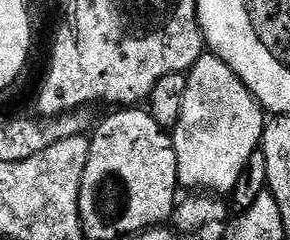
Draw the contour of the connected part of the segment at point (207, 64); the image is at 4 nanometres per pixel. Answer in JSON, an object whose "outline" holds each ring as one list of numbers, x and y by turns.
{"outline":[[212,52,203,53,196,64,186,74,188,92,184,92,184,109,180,111,180,120,174,125,172,137,176,164,178,165,178,185,191,186,194,192,213,192,218,196,226,196,236,188,236,180,240,178,249,157,260,150,262,134,266,130,267,115,259,106,252,92,246,85]]}

